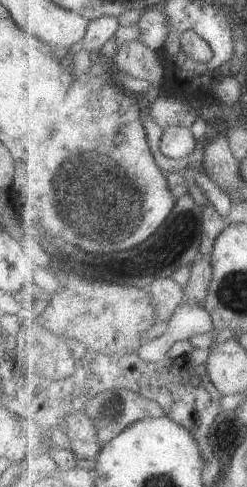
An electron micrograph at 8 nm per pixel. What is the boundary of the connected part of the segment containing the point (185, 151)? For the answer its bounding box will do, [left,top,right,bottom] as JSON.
[160,125,199,159]

